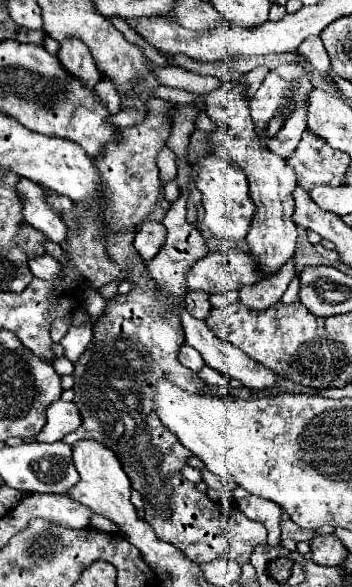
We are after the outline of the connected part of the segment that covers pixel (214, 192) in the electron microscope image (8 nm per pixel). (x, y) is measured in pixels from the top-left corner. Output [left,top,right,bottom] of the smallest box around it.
[197,154,255,242]

